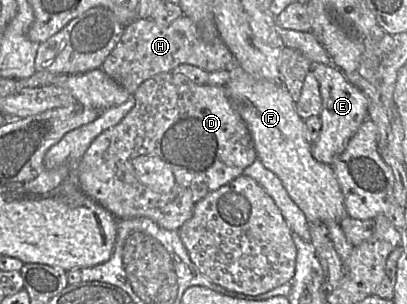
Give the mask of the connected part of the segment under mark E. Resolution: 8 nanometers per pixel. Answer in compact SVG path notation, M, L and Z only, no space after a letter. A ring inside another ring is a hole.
M313 64L312 74L320 87L322 111L319 117L322 128L318 139L311 144L311 153L318 162L332 165L361 124L368 119L369 102L365 93L353 85L343 71L332 64Z

